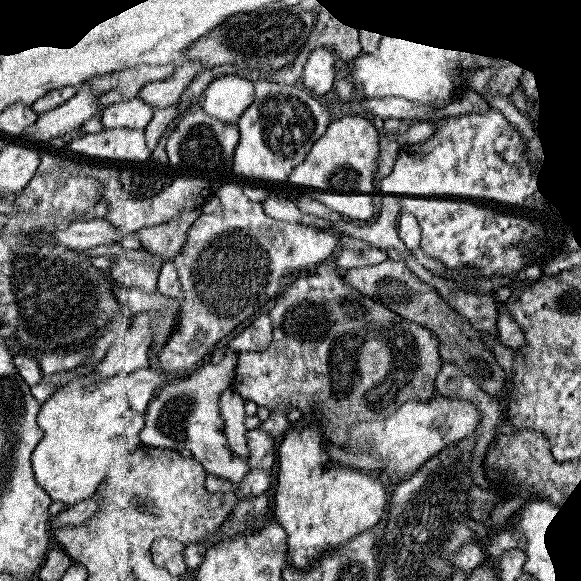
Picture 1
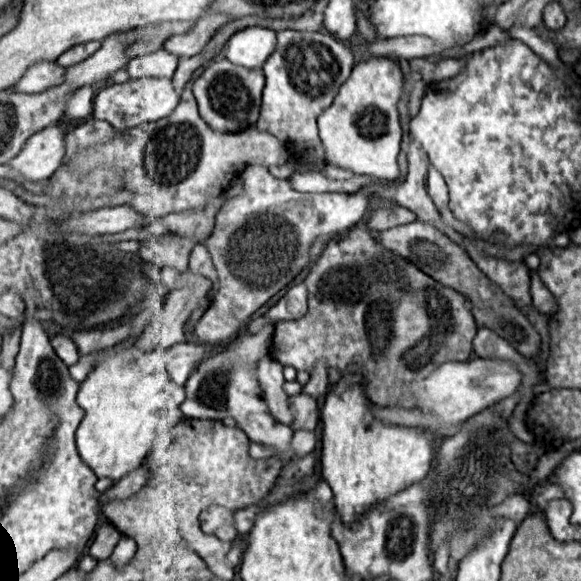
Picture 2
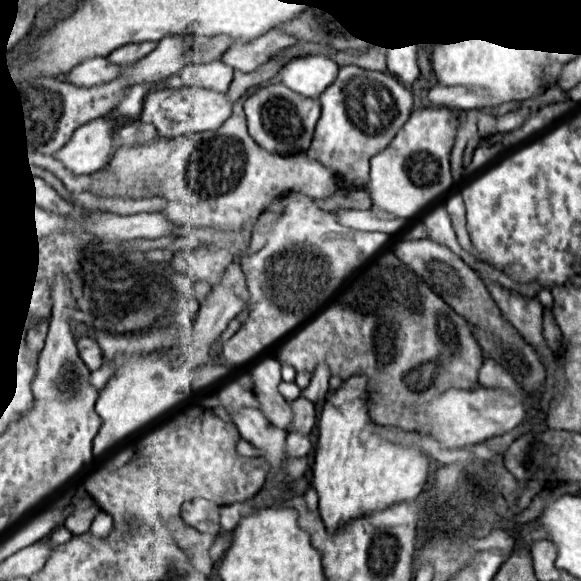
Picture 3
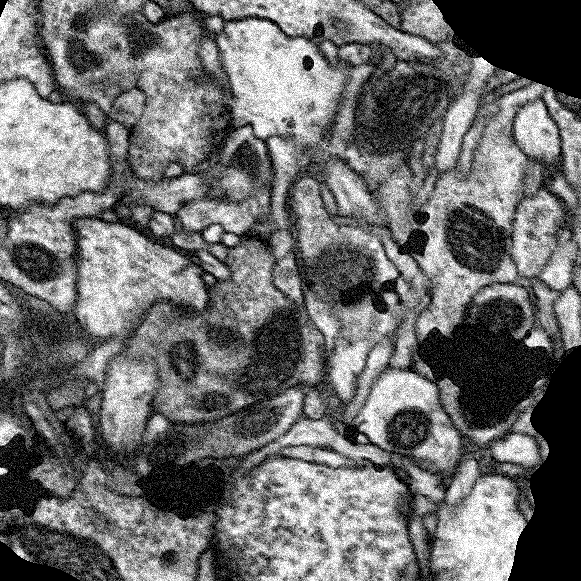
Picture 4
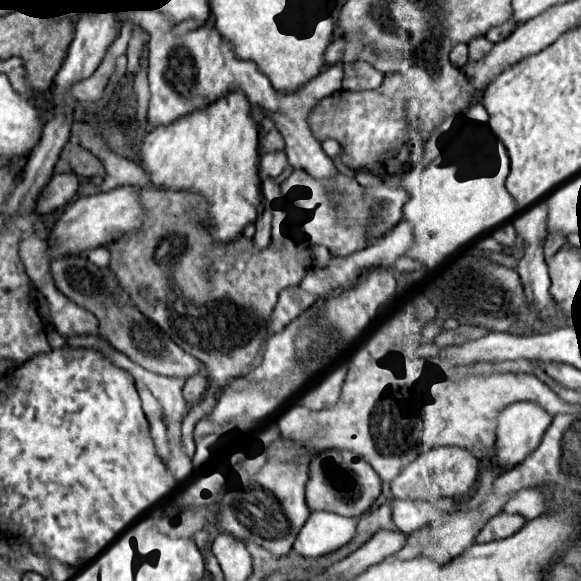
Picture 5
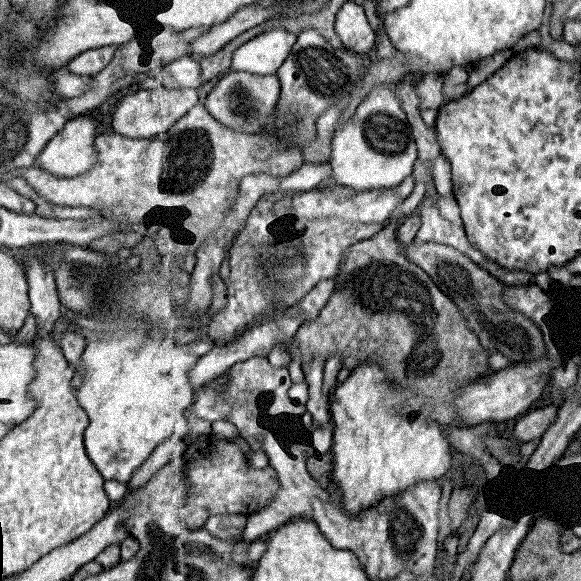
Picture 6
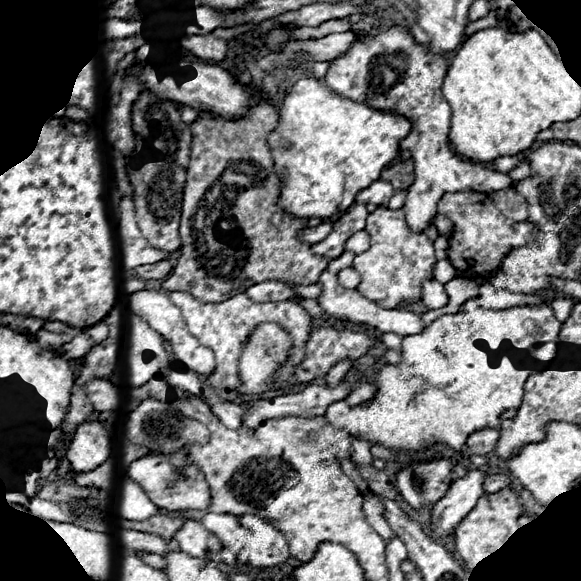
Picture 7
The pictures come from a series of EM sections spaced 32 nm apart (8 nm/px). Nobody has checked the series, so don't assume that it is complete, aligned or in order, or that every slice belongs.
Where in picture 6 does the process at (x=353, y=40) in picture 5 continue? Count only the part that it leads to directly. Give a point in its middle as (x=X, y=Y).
(x=240, y=558)

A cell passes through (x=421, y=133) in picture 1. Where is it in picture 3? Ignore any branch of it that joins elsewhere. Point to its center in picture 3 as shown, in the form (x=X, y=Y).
(x=511, y=121)

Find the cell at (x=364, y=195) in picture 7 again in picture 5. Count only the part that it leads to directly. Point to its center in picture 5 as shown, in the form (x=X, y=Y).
(x=272, y=162)

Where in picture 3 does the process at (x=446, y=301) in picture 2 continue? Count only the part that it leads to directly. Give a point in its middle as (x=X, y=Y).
(x=416, y=348)

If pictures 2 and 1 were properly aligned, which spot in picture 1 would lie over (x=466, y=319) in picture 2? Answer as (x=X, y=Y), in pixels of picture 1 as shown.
(x=431, y=356)

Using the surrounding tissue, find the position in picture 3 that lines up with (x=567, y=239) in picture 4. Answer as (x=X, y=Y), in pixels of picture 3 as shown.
(x=180, y=78)

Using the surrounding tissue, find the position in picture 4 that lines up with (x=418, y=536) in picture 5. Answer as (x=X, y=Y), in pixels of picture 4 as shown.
(x=577, y=276)

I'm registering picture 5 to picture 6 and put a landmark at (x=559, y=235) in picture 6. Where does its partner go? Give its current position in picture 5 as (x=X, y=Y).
(x=40, y=383)

